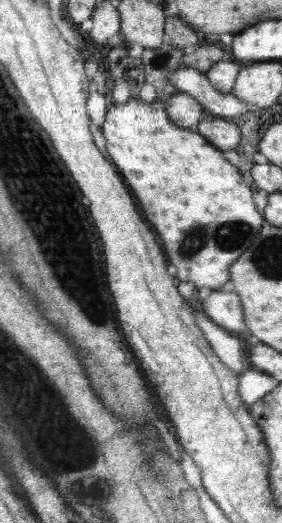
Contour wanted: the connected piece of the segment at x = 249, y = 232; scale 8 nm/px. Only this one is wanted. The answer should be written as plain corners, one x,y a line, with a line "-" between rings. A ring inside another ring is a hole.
133,97
119,105
111,103
105,112
101,131
107,155
115,161
119,173
123,173
123,181
131,185
131,193
135,193
143,217
155,225
155,233
159,233
163,249
167,249
167,257
171,257
171,265
177,269
175,277
179,277
179,281
191,281
195,289
220,289
230,279
229,267
234,263
233,259
249,247
263,223
239,171
201,135
175,127
167,117
165,103
159,98
151,103

